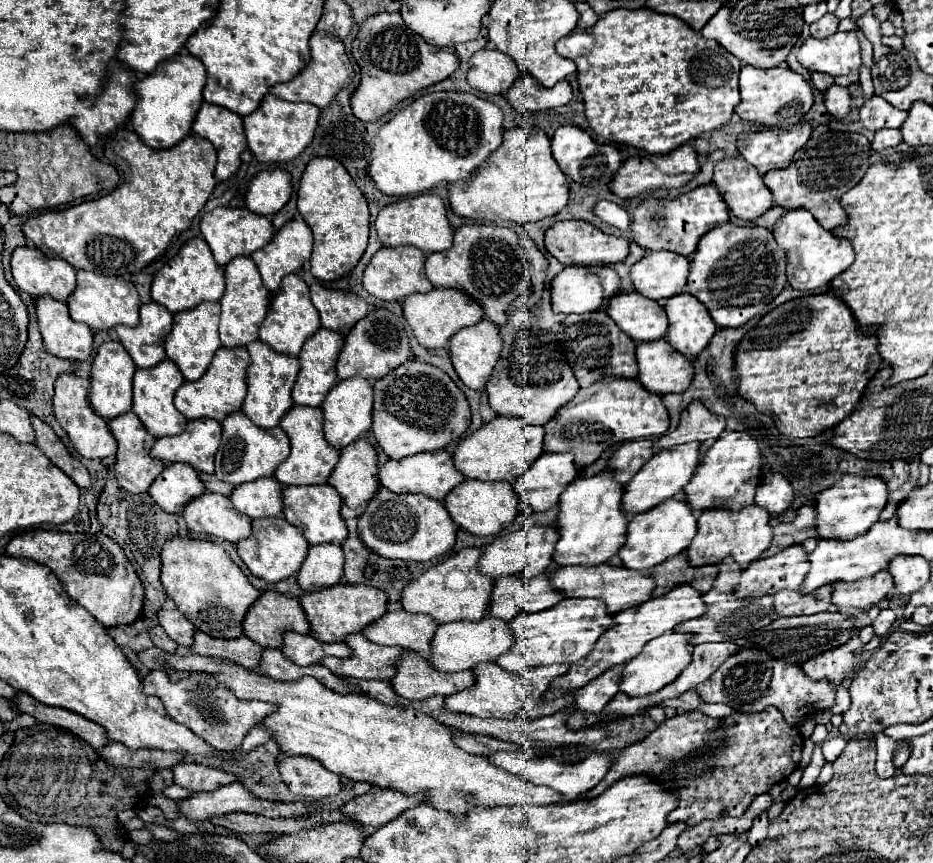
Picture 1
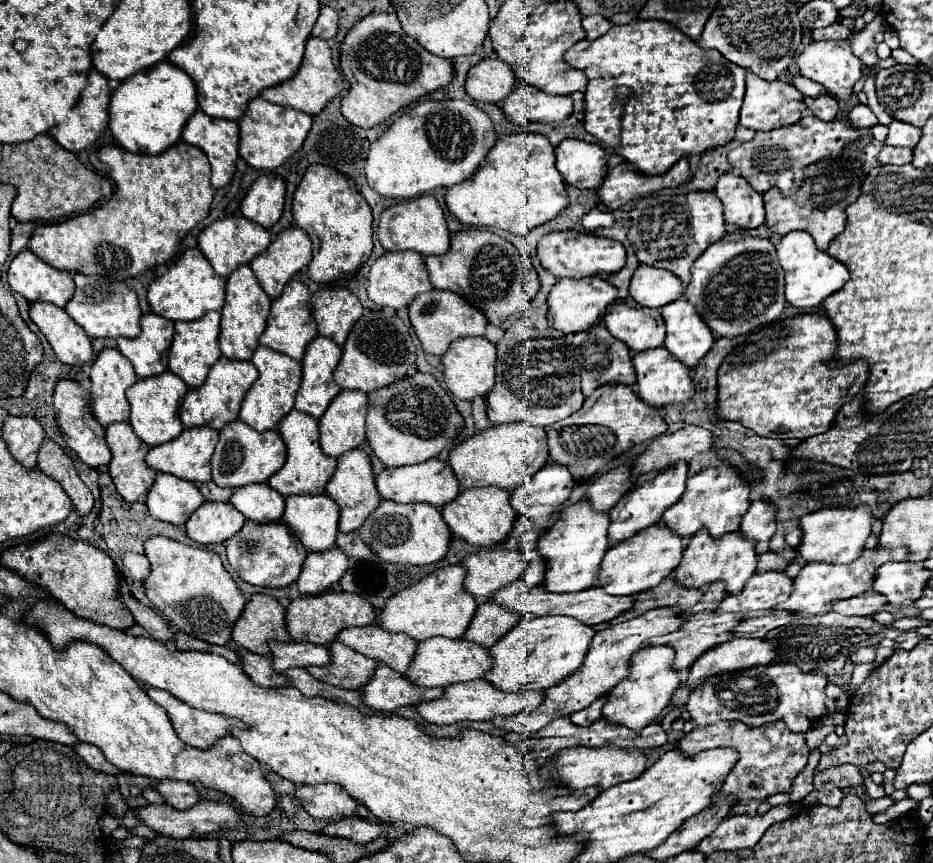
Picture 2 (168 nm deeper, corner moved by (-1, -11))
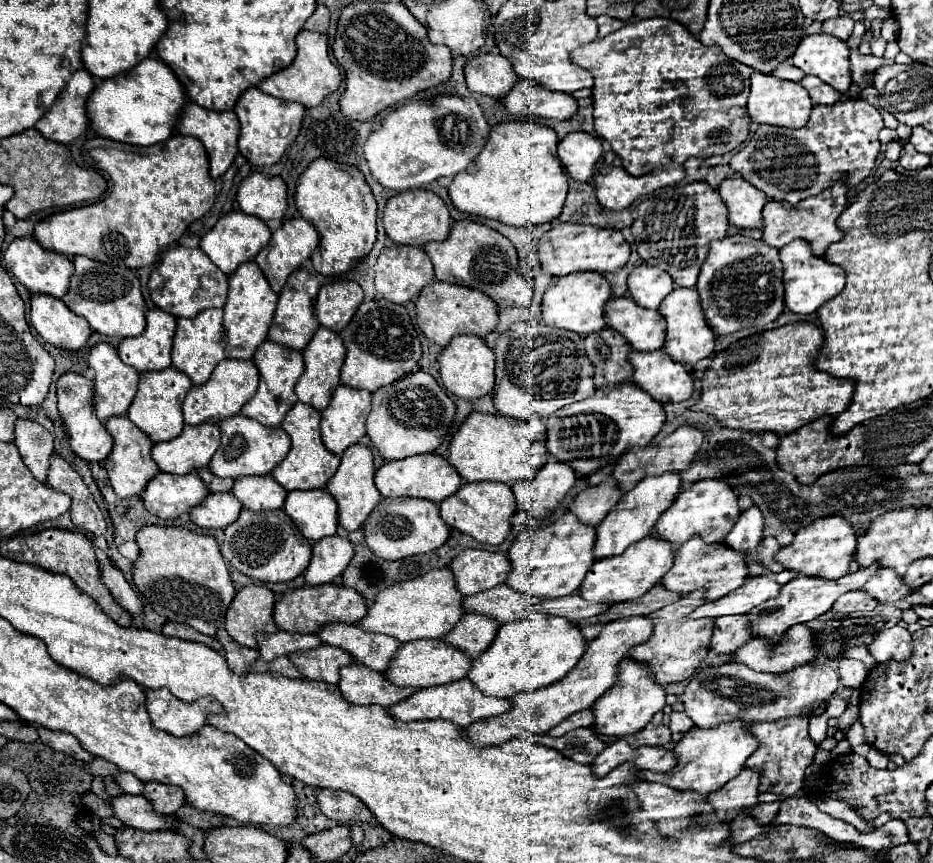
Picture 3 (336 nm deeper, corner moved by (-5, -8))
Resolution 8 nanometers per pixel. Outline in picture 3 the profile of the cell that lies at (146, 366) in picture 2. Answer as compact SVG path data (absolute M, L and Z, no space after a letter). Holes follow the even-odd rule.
M161 309L147 313L147 327L139 337L123 339L119 357L123 363L143 371L159 371L171 365L171 341L175 335L177 319Z

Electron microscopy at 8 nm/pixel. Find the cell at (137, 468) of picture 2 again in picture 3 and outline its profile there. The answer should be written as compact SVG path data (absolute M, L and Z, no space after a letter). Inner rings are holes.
M125 415L121 417L109 417L105 423L107 431L113 435L113 449L105 459L105 469L107 469L107 477L111 481L111 487L115 489L115 493L119 497L133 497L133 495L141 495L145 485L149 483L149 479L153 475L159 473L155 461L151 459L151 447L153 441L135 425L131 423Z

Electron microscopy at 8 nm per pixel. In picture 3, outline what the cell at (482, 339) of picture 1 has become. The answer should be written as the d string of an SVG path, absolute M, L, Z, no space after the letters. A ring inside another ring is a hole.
M477 335L453 337L453 341L439 353L437 363L439 363L441 381L453 395L475 401L487 393L491 393L493 383L495 383L495 357L481 337L477 337Z

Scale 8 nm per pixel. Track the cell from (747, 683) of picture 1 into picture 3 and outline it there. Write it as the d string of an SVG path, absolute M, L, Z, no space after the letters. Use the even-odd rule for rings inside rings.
M727 663L715 669L705 667L697 671L681 695L685 713L701 729L729 723L733 719L743 719L747 723L777 721L783 717L799 715L807 705L831 697L839 687L837 671L821 663L801 665L781 675L755 673L755 685L747 685L743 679L753 679L753 671L741 663Z

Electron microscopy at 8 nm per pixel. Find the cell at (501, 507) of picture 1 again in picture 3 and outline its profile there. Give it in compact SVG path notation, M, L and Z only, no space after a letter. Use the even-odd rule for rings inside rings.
M483 481L483 483L463 483L455 495L447 497L439 505L439 511L441 511L443 521L449 527L471 535L479 543L499 545L507 539L507 535L511 531L509 517L517 511L517 505L515 505L515 497L513 497L511 487L507 487L505 483Z

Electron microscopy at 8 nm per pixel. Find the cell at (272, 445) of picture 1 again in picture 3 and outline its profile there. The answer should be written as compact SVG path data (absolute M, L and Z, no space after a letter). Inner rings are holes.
M235 415L221 421L221 447L209 461L209 469L217 477L239 479L245 475L269 475L291 449L291 439L281 427L265 427L245 415Z

